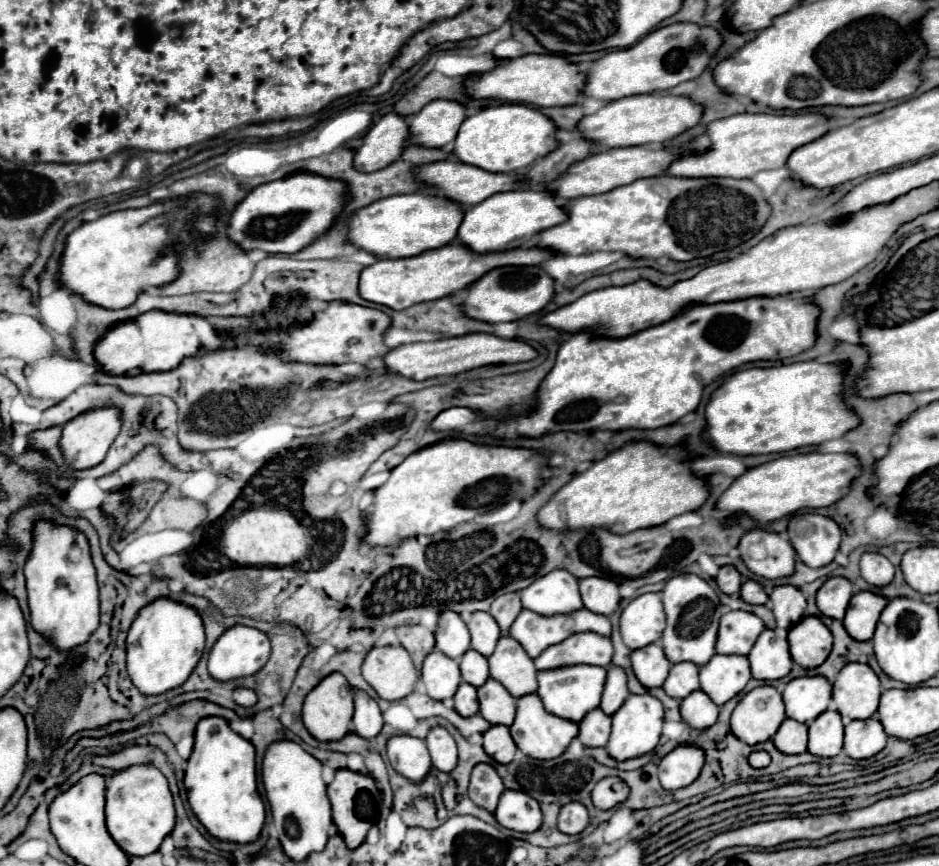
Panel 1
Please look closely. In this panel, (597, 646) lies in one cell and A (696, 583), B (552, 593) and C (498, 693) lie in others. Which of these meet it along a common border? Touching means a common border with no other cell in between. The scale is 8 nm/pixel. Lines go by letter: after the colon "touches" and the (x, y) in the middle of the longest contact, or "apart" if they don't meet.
A: apart
B: apart
C: apart

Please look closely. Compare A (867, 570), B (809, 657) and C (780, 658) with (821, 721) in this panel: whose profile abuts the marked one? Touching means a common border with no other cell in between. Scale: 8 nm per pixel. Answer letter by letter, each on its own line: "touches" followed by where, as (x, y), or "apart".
A: apart
B: apart
C: apart

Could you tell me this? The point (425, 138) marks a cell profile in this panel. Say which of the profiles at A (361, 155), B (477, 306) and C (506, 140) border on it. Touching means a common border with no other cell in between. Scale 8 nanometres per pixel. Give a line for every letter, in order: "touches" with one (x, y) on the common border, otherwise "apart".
A: touches (408, 130)
B: apart
C: touches (459, 129)

